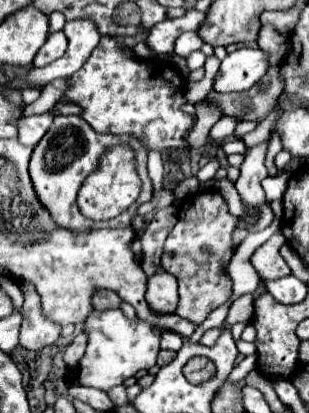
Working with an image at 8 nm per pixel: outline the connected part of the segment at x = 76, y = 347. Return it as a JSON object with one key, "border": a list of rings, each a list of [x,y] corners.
{"border":[[[82,331],[80,335],[74,337],[74,341],[68,345],[68,349],[64,353],[64,361],[70,371],[74,371],[78,367],[78,361],[84,355],[84,351],[86,351],[86,333]]]}

